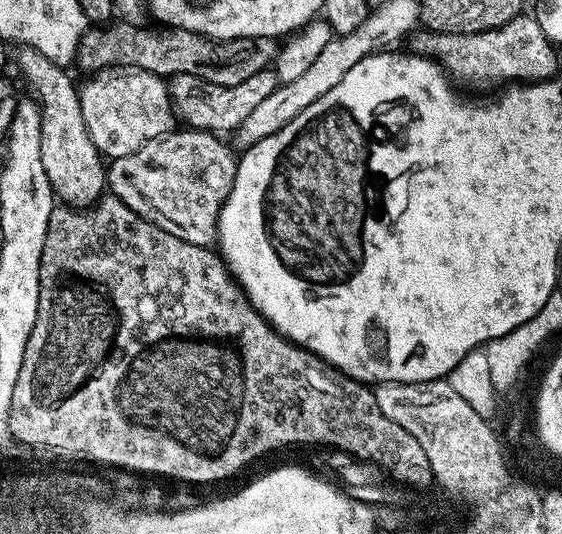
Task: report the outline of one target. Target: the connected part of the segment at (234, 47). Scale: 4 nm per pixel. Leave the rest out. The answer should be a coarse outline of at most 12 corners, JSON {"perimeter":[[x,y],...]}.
{"perimeter":[[123,20],[85,29],[75,65],[233,86],[269,69],[274,38]]}

